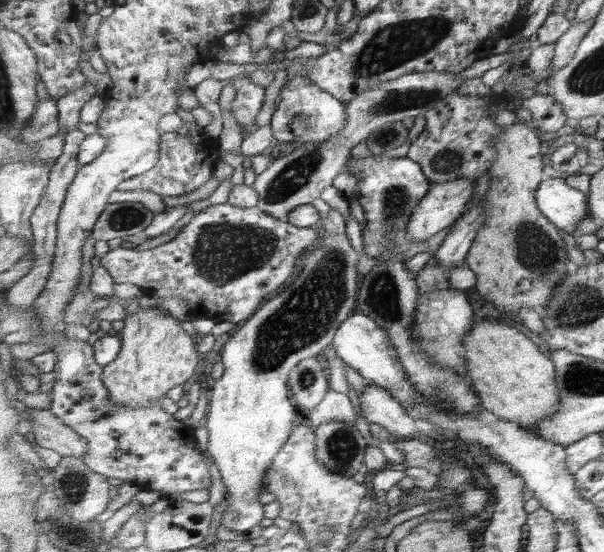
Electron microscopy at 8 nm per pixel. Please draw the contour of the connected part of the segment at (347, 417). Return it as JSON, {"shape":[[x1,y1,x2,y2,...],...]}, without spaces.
{"shape":[[330,389,313,412,306,414,306,420,310,426,317,428,321,424,339,420,345,424,355,424,355,414,353,414,353,404,347,394]]}

